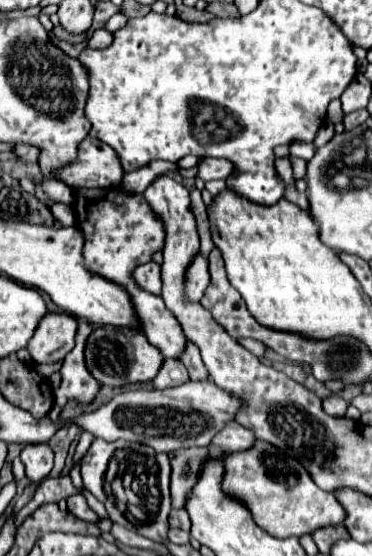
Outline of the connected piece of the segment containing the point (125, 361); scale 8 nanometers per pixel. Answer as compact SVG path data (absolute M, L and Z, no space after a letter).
M96 326L92 330L92 334L86 340L84 358L86 358L86 368L90 370L90 374L100 384L110 388L120 388L132 382L154 380L164 360L160 350L154 348L142 332L130 330L130 328L114 328L114 326Z

